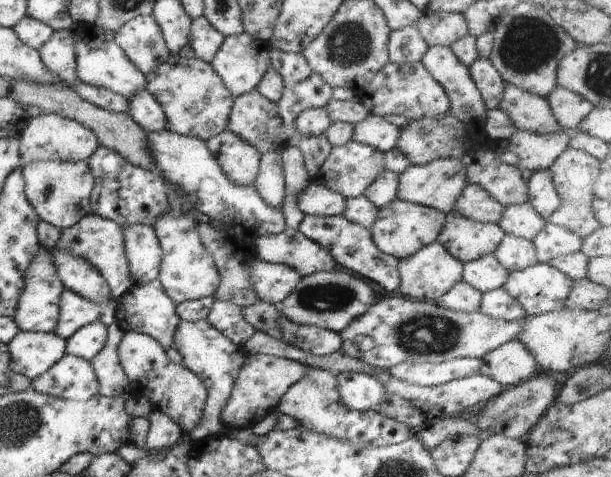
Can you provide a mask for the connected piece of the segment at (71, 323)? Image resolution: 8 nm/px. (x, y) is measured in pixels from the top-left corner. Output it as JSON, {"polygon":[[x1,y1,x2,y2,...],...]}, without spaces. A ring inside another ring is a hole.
{"polygon":[[63,288,58,299,57,321,52,332,66,340,85,324,100,321,104,326,108,326,115,321,116,307,117,301,113,298,101,305,92,304]]}

